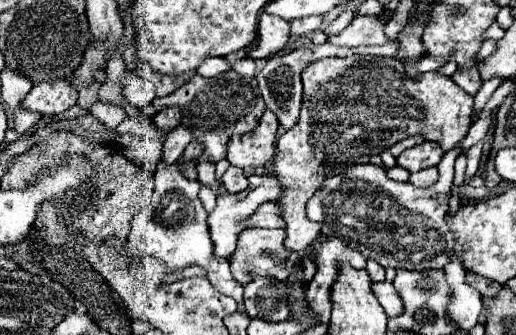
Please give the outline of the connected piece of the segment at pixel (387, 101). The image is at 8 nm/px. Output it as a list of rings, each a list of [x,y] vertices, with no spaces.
[[[355,54],[345,58],[323,58],[311,62],[303,70],[301,78],[303,78],[303,104],[299,120],[291,130],[287,130],[277,140],[279,152],[273,158],[273,164],[265,168],[265,176],[275,176],[283,186],[283,194],[277,200],[277,204],[281,208],[281,218],[285,222],[283,244],[289,252],[301,252],[319,236],[321,226],[313,224],[307,218],[305,204],[321,188],[321,182],[325,178],[339,174],[343,168],[351,166],[353,162],[367,164],[369,156],[389,150],[395,142],[405,140],[407,136],[421,134],[425,140],[439,142],[439,146],[443,146],[443,150],[447,152],[465,138],[471,126],[473,96],[469,96],[449,76],[443,76],[437,70],[419,76],[409,76],[403,64],[397,60],[379,58],[379,56],[365,58]]]

